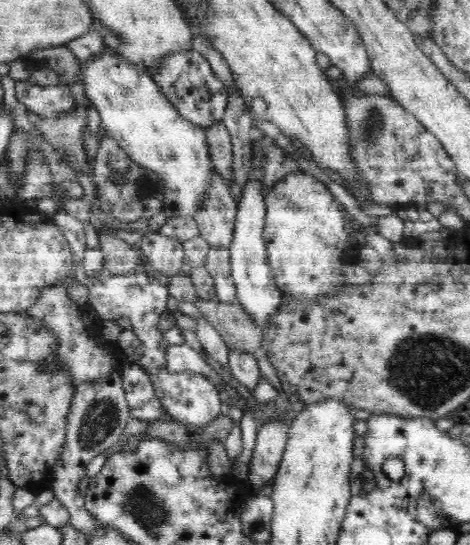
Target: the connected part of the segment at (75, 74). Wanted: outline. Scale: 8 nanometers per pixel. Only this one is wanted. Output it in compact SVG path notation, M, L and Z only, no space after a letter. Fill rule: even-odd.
M46 48L30 52L21 60L30 68L48 68L60 77L61 84L80 82L79 60L68 48Z

